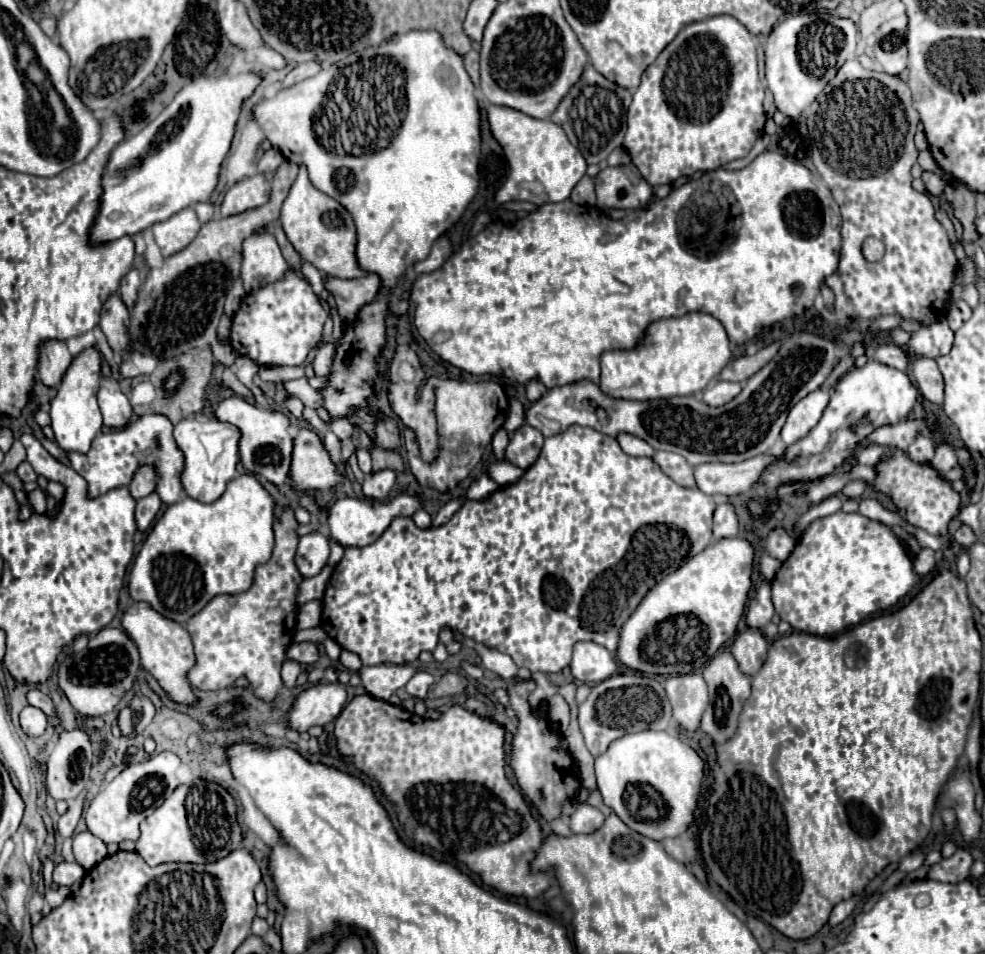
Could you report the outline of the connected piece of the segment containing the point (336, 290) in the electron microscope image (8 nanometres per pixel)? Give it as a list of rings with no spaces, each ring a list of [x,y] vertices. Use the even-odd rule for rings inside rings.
[[[369,273],[367,277],[361,277],[361,279],[349,279],[349,281],[343,281],[343,279],[331,279],[329,281],[325,279],[325,287],[327,291],[331,291],[331,295],[335,297],[335,303],[337,303],[337,311],[339,311],[339,317],[345,321],[345,323],[353,323],[361,311],[361,307],[377,301],[379,293],[381,293],[381,279],[379,275],[375,273]]]

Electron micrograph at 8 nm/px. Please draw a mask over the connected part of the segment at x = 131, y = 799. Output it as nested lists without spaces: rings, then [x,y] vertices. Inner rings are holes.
[[[163,751],[153,755],[147,761],[131,763],[123,773],[119,773],[111,783],[107,783],[99,795],[91,801],[89,809],[85,811],[87,829],[105,843],[121,843],[125,839],[137,841],[139,839],[139,823],[149,817],[161,803],[177,789],[177,769],[181,761],[175,753]]]

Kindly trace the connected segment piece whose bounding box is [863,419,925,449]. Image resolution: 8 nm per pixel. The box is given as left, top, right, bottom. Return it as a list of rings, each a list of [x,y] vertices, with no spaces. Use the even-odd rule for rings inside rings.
[[[905,419],[899,425],[887,425],[883,429],[877,429],[871,437],[867,437],[867,441],[863,445],[879,443],[879,445],[891,445],[897,449],[907,449],[915,441],[915,437],[923,425],[925,425],[925,421]]]

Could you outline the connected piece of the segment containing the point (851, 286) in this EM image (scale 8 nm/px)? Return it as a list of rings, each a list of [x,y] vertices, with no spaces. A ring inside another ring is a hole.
[[[847,61],[839,71],[837,75],[827,83],[827,87],[823,89],[823,93],[819,93],[817,101],[807,109],[807,127],[809,127],[809,137],[811,137],[811,151],[813,151],[813,163],[821,175],[821,179],[825,181],[825,185],[831,189],[833,193],[833,199],[835,203],[839,205],[841,209],[841,215],[843,215],[843,225],[841,225],[841,237],[843,237],[843,245],[841,245],[841,261],[839,261],[839,267],[833,275],[825,277],[825,285],[835,293],[835,309],[833,309],[833,315],[837,321],[859,321],[859,319],[875,319],[879,315],[897,315],[901,319],[909,319],[909,321],[917,321],[921,325],[931,325],[935,321],[941,319],[941,309],[943,313],[947,313],[949,309],[949,299],[951,299],[951,289],[955,285],[955,277],[957,277],[957,269],[959,269],[959,261],[955,257],[955,251],[951,247],[951,241],[947,237],[947,231],[943,229],[943,225],[937,221],[935,217],[935,205],[931,201],[929,195],[925,193],[919,193],[913,189],[911,181],[911,167],[917,163],[917,147],[915,147],[915,131],[917,131],[917,125],[919,125],[919,113],[913,109],[913,103],[911,103],[911,91],[907,87],[907,83],[899,77],[893,77],[893,75],[887,75],[887,73],[877,73],[877,71],[867,71],[861,67],[859,61]],[[867,237],[877,237],[885,243],[885,257],[881,261],[875,261],[875,263],[869,263],[865,257],[863,257],[863,251],[861,251],[861,245],[863,245],[863,239]]]

